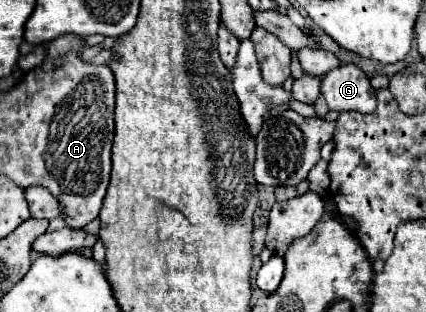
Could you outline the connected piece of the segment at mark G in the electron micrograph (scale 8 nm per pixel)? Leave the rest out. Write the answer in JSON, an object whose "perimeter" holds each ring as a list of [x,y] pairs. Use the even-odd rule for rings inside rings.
{"perimeter":[[[339,65],[337,69],[331,69],[321,77],[321,93],[327,99],[329,109],[333,111],[359,111],[359,113],[373,113],[377,107],[375,101],[375,89],[371,87],[369,79],[361,69],[353,69],[353,65]]]}

